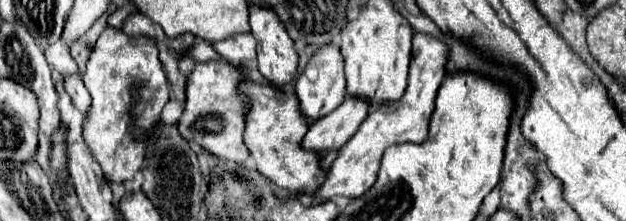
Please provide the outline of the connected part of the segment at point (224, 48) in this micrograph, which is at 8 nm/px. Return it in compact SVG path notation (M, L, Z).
M233 34L215 42L213 48L231 64L249 64L255 60L255 38L251 34Z

